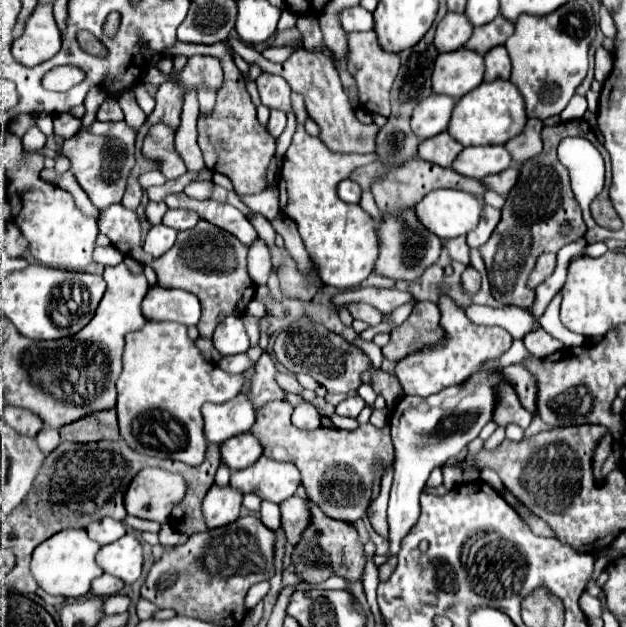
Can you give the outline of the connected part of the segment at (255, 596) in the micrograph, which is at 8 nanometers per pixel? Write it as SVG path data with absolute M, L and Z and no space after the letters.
M259 582L259 584L255 584L251 590L249 590L249 594L247 594L247 600L245 600L245 606L247 606L247 610L253 610L265 596L267 596L267 592L269 592L269 582Z

